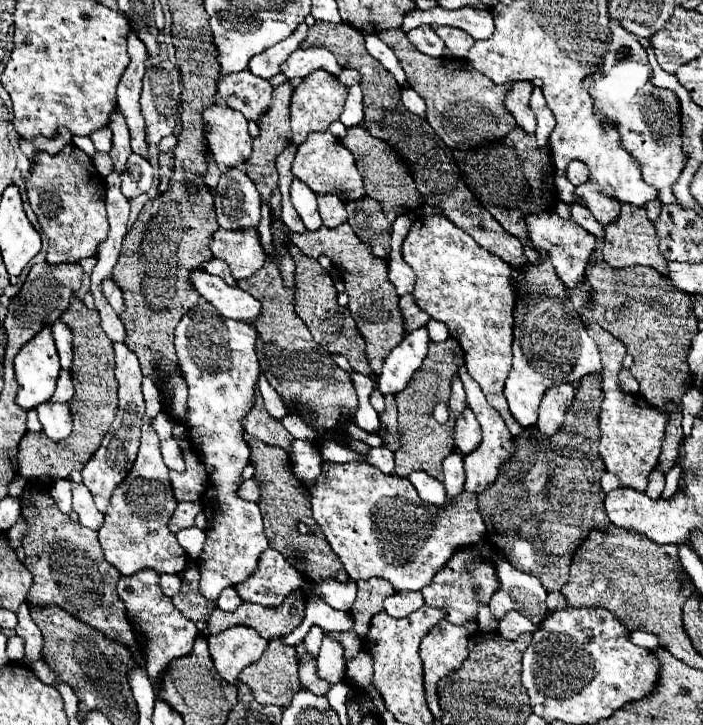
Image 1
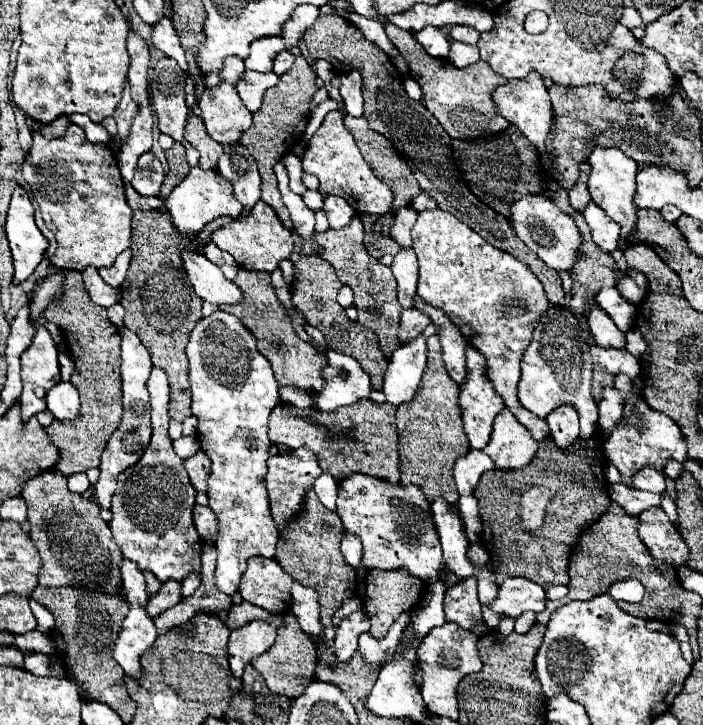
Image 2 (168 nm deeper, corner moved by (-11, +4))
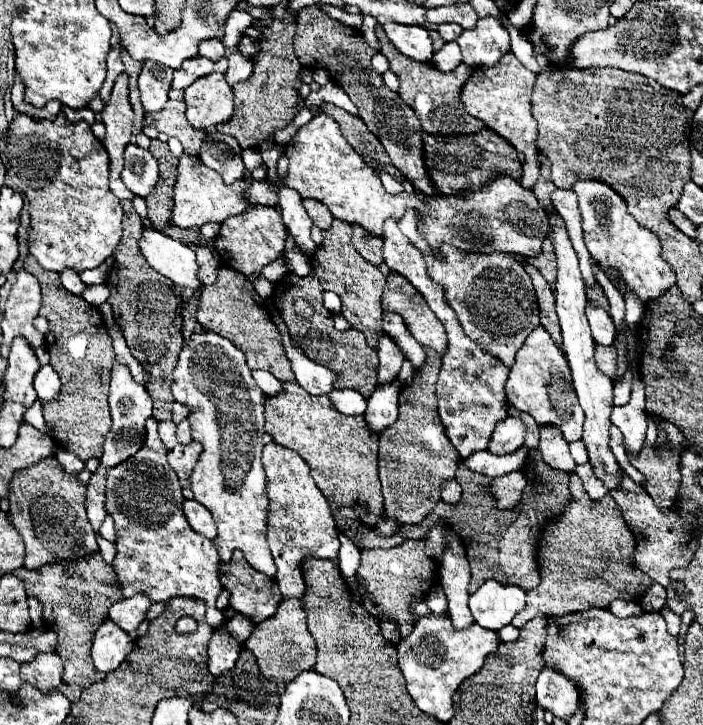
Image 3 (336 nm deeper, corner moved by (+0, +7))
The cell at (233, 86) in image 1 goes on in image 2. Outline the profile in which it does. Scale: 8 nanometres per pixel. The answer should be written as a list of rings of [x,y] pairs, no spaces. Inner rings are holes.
[[[226,57],[224,59],[224,67],[220,71],[220,79],[228,81],[228,83],[238,83],[238,79],[244,73],[244,61],[240,57]]]

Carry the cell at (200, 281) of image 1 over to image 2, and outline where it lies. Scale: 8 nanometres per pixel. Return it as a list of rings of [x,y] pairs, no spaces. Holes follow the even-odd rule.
[[[182,251],[182,269],[188,275],[196,295],[212,305],[232,305],[242,299],[240,289],[228,281],[216,265],[212,265],[202,253]]]

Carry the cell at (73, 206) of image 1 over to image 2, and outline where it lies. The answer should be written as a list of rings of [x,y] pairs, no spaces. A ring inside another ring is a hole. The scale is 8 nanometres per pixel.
[[[68,125],[66,133],[56,139],[44,139],[40,133],[32,133],[32,145],[22,165],[22,175],[30,185],[30,193],[40,205],[46,227],[54,233],[58,249],[50,257],[50,265],[60,269],[84,271],[84,267],[110,267],[116,257],[130,247],[130,221],[132,209],[124,197],[124,183],[120,181],[116,155],[104,143],[90,143],[84,129]]]

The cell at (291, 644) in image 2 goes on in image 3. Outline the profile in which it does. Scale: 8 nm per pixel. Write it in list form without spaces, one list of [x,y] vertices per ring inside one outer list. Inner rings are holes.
[[[283,600],[277,608],[277,614],[257,626],[257,630],[245,642],[245,648],[255,654],[261,674],[279,688],[289,684],[297,674],[311,670],[315,666],[315,642],[307,630],[307,618],[301,600]]]

